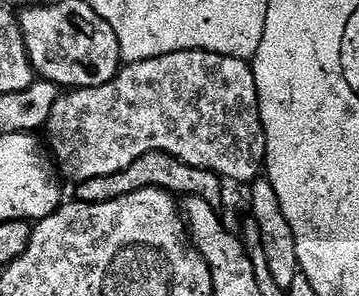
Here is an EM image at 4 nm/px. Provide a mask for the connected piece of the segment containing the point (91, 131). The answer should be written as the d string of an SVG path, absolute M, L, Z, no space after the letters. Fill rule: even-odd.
M187 50L175 54L163 54L159 58L151 58L143 62L125 64L118 72L117 77L103 86L98 88L74 88L66 91L64 94L58 95L55 110L51 110L51 118L45 123L44 131L49 132L47 148L55 161L56 171L66 181L73 180L72 182L103 178L107 174L115 174L119 170L131 166L131 162L143 158L143 154L151 154L152 152L165 152L168 156L174 156L183 162L187 162L187 166L195 166L199 170L214 172L221 177L222 181L234 180L235 183L245 184L245 186L252 185L262 175L265 167L265 131L263 130L261 111L259 110L259 94L255 86L255 74L250 61L231 58L214 52Z

